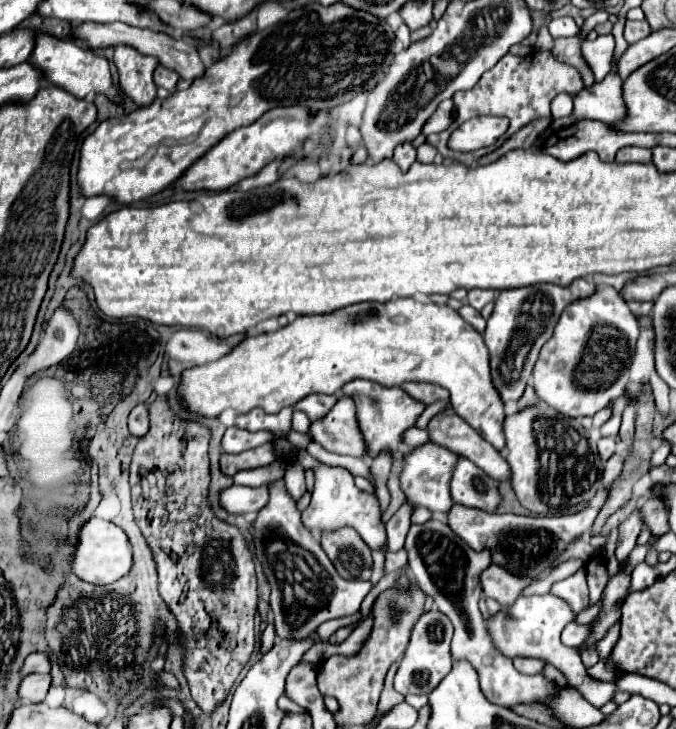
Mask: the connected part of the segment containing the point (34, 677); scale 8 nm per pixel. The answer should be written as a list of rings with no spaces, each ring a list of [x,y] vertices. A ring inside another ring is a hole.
[[[27,674],[19,686],[19,696],[25,704],[43,702],[51,686],[51,674]]]

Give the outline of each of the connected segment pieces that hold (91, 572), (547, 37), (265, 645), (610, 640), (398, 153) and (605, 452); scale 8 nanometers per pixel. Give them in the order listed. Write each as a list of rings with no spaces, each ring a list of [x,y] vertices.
[[[91,518],[81,530],[79,548],[73,560],[73,574],[93,586],[107,586],[123,578],[123,574],[129,574],[131,566],[133,566],[133,552],[131,552],[127,534],[113,522]]]
[[[541,26],[539,32],[537,32],[537,44],[535,44],[535,50],[551,50],[553,48],[553,38],[547,30],[547,26]]]
[[[269,622],[269,626],[265,628],[265,632],[261,636],[261,654],[265,654],[275,642],[277,642],[277,636],[275,636],[275,630],[273,630],[273,622]]]
[[[611,632],[607,638],[603,638],[603,640],[599,642],[597,650],[599,650],[599,656],[601,656],[601,658],[605,658],[605,656],[609,656],[609,654],[611,654],[611,650],[613,650],[613,646],[615,646],[617,638],[619,638],[619,632]]]
[[[405,142],[405,144],[397,146],[397,150],[393,154],[393,160],[399,164],[401,170],[407,170],[415,162],[415,156],[417,156],[417,148],[411,142]]]
[[[601,438],[599,440],[599,456],[605,462],[615,452],[615,440],[613,438]]]

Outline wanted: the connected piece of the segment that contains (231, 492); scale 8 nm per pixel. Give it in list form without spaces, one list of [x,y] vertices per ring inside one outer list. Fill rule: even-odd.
[[[231,486],[221,492],[221,504],[225,510],[233,514],[247,514],[247,512],[259,512],[265,502],[269,500],[269,488],[247,488],[247,486]]]

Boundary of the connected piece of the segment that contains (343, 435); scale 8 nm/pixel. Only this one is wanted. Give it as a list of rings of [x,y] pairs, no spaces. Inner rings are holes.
[[[339,396],[333,410],[329,410],[321,422],[311,424],[309,434],[329,452],[349,454],[357,458],[367,456],[355,416],[355,404],[349,396]]]

